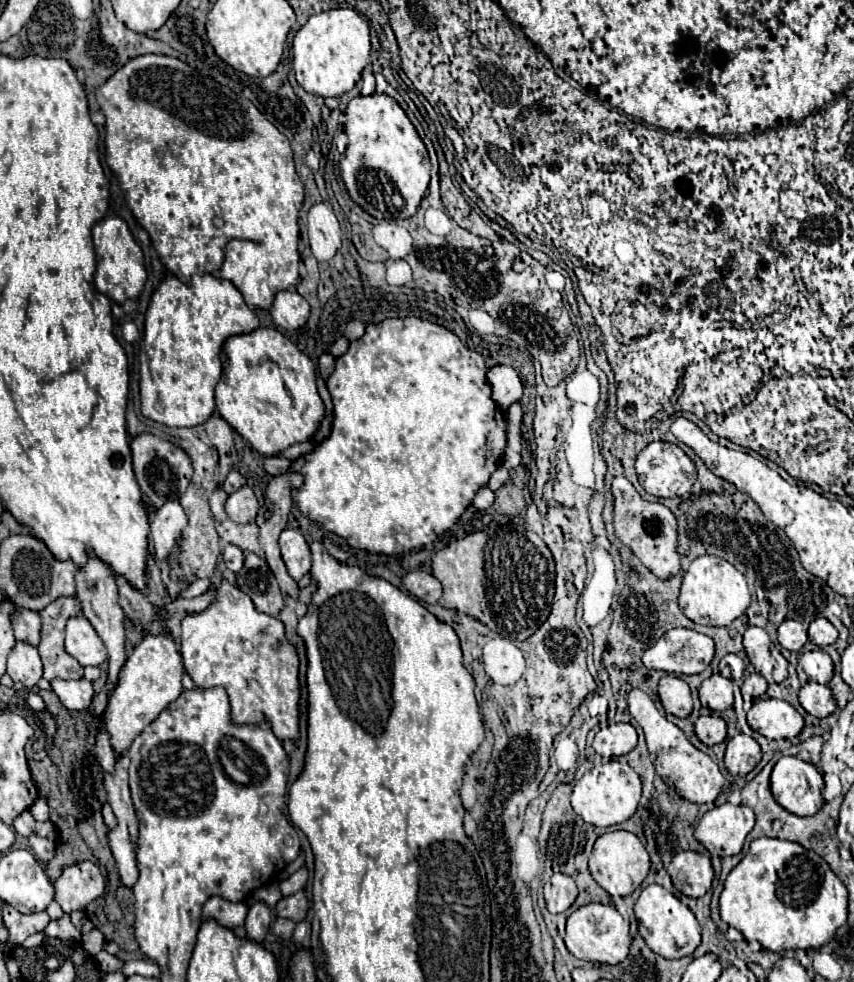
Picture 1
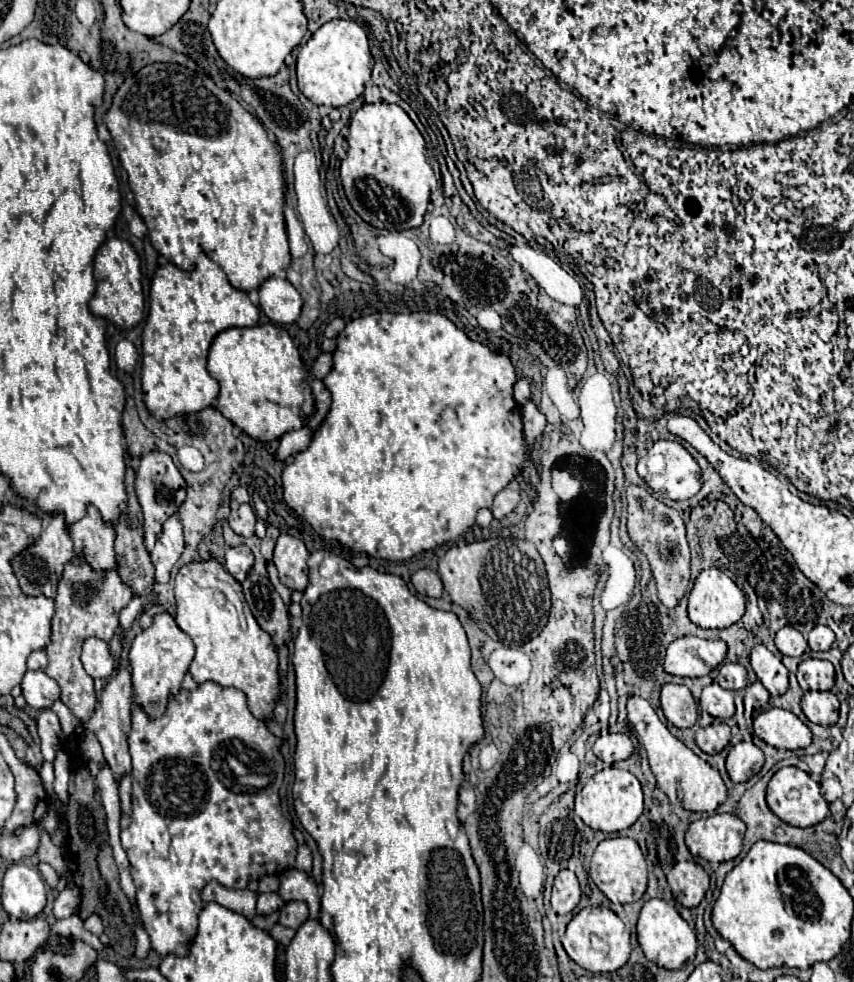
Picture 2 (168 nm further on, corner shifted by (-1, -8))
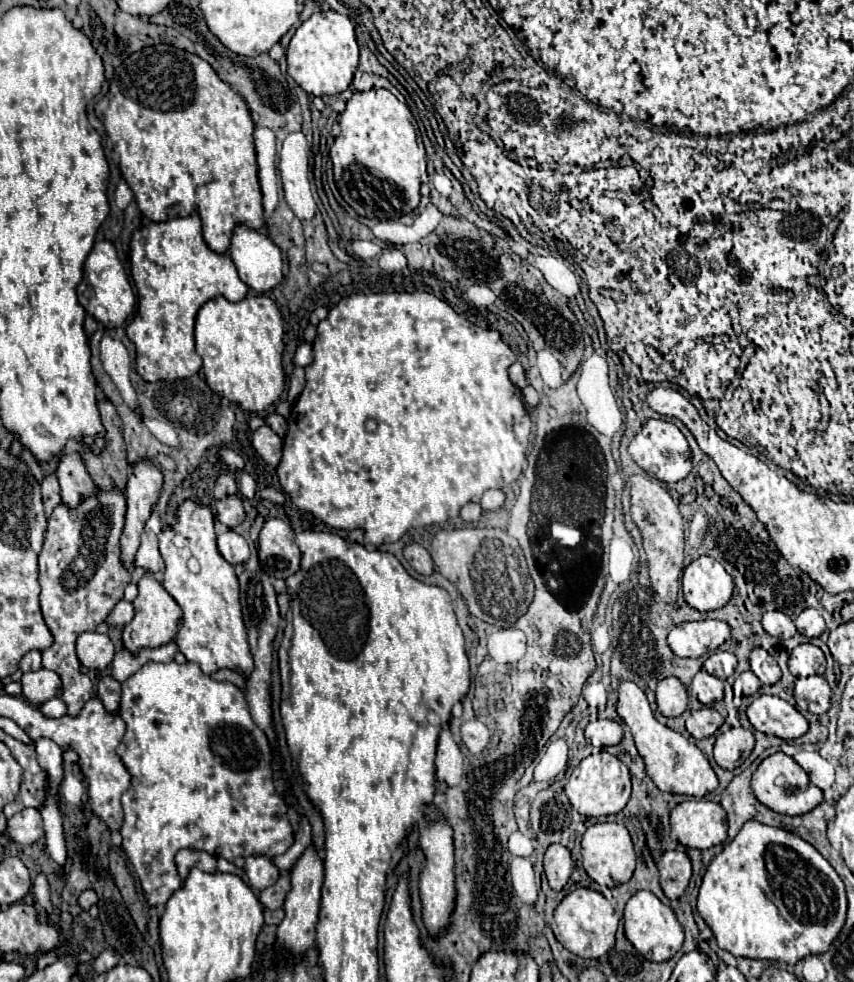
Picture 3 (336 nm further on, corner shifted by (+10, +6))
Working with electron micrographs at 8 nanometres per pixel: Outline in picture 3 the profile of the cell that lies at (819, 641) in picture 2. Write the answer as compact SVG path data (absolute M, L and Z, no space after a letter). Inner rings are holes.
M815 608L803 610L797 616L795 626L797 626L797 631L801 632L803 636L807 636L807 638L817 638L817 636L821 636L825 632L825 620Z

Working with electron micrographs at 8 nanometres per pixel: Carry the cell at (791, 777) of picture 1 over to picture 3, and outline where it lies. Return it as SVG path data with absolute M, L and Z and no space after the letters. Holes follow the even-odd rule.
M775 752L759 764L751 780L751 790L761 804L779 814L789 814L789 816L807 814L809 810L813 810L823 802L823 792L815 784L811 784L805 770L791 756L783 752Z

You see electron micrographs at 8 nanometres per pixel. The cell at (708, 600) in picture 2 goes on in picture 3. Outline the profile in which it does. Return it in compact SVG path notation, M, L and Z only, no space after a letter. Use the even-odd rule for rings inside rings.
M701 556L693 560L683 572L683 596L687 604L699 612L723 608L733 594L733 578L725 568L709 558Z

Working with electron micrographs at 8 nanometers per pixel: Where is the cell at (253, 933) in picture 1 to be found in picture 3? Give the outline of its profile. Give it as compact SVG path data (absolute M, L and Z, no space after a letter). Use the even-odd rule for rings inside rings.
M259 854L259 856L249 856L245 860L245 874L247 874L247 880L249 880L249 886L253 890L263 890L271 884L277 882L279 878L279 870L277 866L271 862L271 858L267 858L265 854Z

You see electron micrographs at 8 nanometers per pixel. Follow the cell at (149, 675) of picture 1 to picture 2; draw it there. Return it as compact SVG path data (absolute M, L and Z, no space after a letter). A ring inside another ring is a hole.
M170 614L154 616L154 624L148 630L142 630L130 648L130 666L132 666L132 686L134 686L134 704L146 708L146 714L154 720L162 716L166 704L174 692L180 690L182 678L188 672L188 666L194 658L192 640L178 628Z

